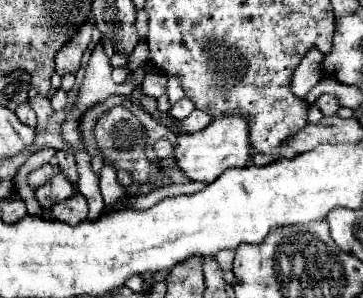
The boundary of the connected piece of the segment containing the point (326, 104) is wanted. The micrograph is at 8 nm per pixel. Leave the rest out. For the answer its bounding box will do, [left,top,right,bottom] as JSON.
[315,95,339,117]

